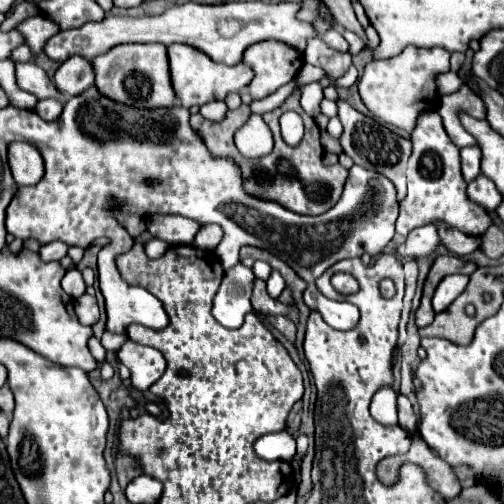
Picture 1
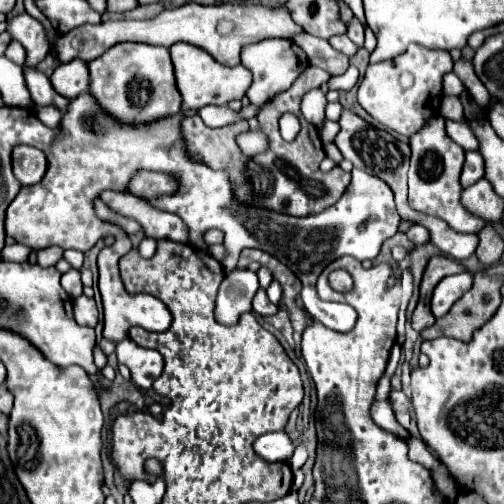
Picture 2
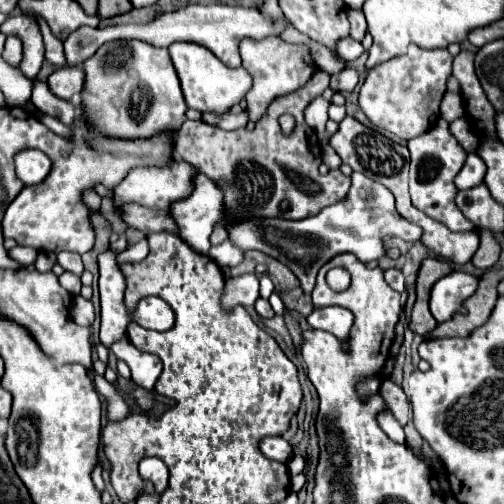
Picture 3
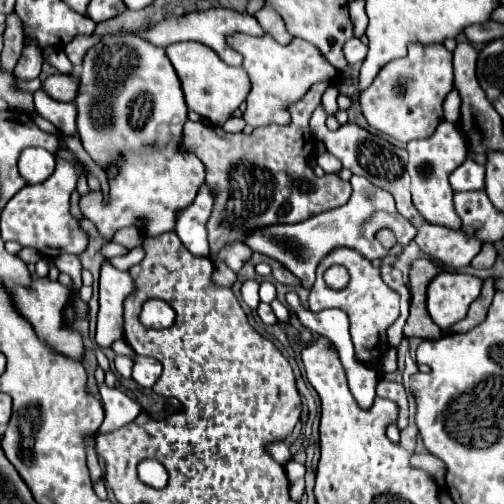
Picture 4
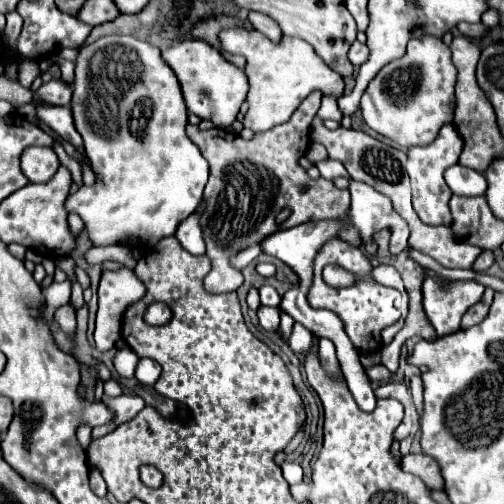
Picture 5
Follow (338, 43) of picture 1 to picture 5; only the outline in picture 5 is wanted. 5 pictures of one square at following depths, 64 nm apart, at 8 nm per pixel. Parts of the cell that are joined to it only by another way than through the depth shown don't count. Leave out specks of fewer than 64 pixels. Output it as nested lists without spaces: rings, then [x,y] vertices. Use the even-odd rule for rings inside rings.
[[[356,40],[356,42],[352,44],[352,48],[348,50],[348,60],[350,60],[354,66],[360,66],[360,64],[364,64],[364,62],[368,60],[368,54],[370,54],[368,46]]]

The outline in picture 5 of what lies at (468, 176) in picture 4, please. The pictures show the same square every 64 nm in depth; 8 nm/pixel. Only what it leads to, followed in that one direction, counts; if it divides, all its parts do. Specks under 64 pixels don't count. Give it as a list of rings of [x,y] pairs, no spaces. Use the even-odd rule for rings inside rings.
[[[460,164],[452,166],[444,174],[446,184],[454,194],[460,196],[482,196],[486,192],[486,178],[474,168],[462,168]]]

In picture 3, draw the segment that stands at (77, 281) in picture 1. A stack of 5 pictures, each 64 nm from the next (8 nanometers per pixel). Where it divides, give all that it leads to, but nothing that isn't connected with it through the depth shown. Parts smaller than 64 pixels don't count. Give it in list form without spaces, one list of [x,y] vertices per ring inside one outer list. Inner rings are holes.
[[[64,272],[62,276],[60,276],[60,284],[72,294],[72,296],[78,296],[80,294],[80,278],[78,276],[74,276],[72,272]]]

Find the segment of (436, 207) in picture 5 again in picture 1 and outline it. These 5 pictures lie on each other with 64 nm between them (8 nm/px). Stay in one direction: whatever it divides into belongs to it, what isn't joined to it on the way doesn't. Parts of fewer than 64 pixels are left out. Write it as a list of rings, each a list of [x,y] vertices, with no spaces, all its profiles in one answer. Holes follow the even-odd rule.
[[[436,110],[422,112],[420,120],[416,122],[416,128],[412,130],[412,156],[408,160],[406,178],[408,178],[408,194],[400,202],[400,216],[396,220],[396,232],[406,236],[410,230],[432,224],[432,222],[446,222],[452,228],[458,228],[460,232],[468,236],[482,236],[488,226],[492,224],[492,218],[484,208],[478,208],[476,202],[472,202],[466,194],[466,180],[460,172],[460,150],[448,140],[448,134],[444,132],[440,114]]]

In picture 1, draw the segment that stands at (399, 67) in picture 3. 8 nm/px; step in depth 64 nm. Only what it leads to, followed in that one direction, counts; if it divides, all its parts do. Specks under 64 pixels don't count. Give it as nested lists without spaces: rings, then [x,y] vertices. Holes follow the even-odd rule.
[[[408,46],[402,54],[388,60],[372,60],[364,74],[358,80],[358,90],[372,114],[376,114],[382,122],[394,124],[406,132],[412,132],[416,126],[416,118],[424,110],[438,108],[438,92],[434,78],[440,72],[450,70],[450,52],[444,48],[418,50]]]

